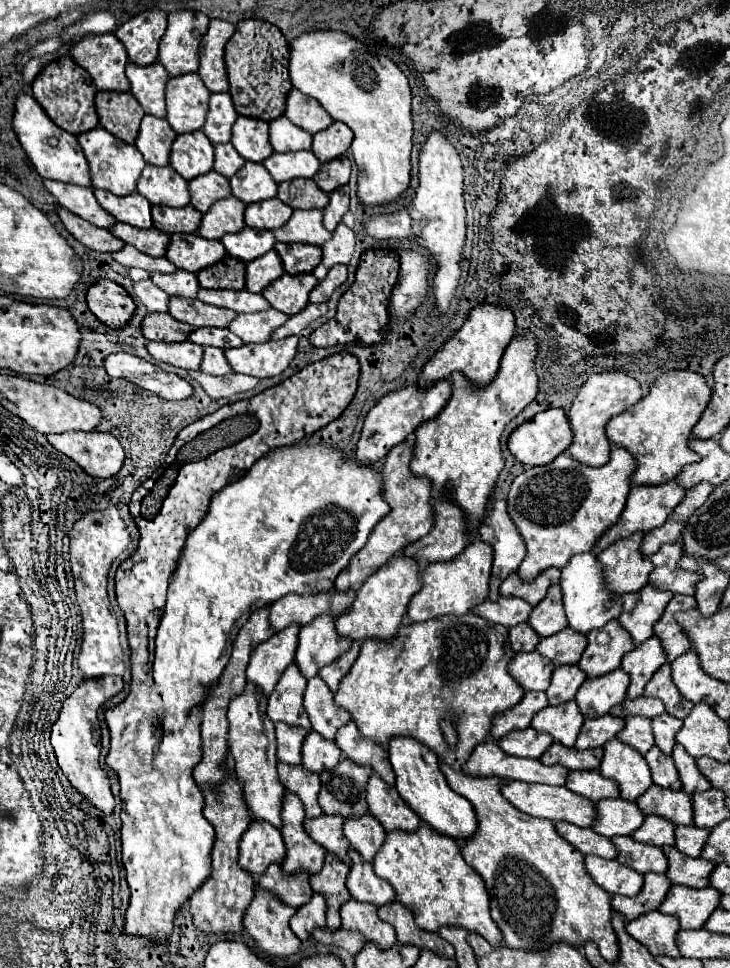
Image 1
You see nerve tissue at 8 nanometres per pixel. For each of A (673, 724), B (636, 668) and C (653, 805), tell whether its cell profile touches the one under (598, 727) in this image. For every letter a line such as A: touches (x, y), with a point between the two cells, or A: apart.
A: apart
B: apart
C: apart

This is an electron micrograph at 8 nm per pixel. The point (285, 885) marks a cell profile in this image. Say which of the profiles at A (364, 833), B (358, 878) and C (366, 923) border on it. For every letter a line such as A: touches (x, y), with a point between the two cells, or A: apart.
A: apart
B: apart
C: apart

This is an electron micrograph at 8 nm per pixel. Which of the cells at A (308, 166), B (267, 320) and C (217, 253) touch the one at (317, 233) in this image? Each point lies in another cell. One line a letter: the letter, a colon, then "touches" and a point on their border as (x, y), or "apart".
A: apart
B: apart
C: apart

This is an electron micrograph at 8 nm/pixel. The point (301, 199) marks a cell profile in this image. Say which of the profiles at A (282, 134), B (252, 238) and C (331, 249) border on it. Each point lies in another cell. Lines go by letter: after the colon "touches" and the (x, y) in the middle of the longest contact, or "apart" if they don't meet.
A: apart
B: apart
C: apart

